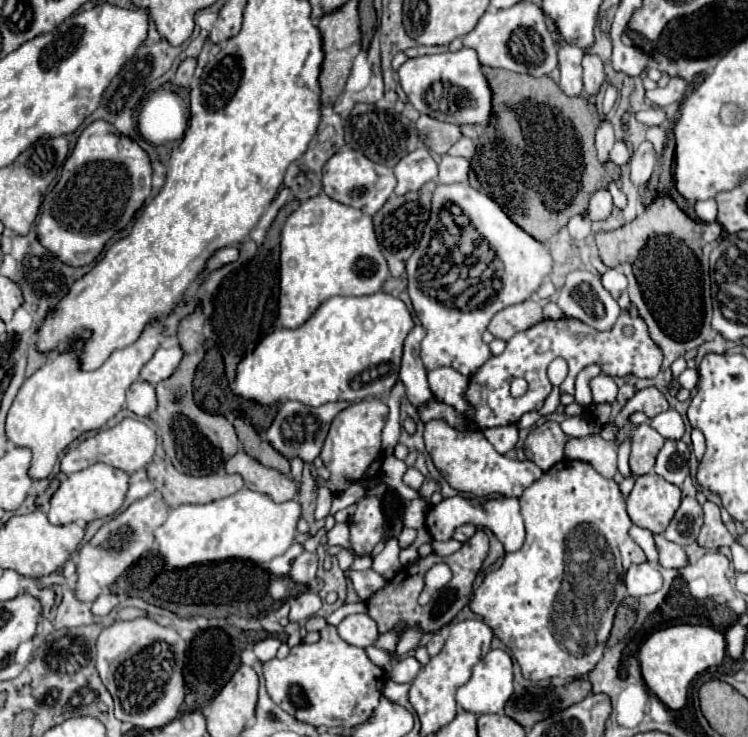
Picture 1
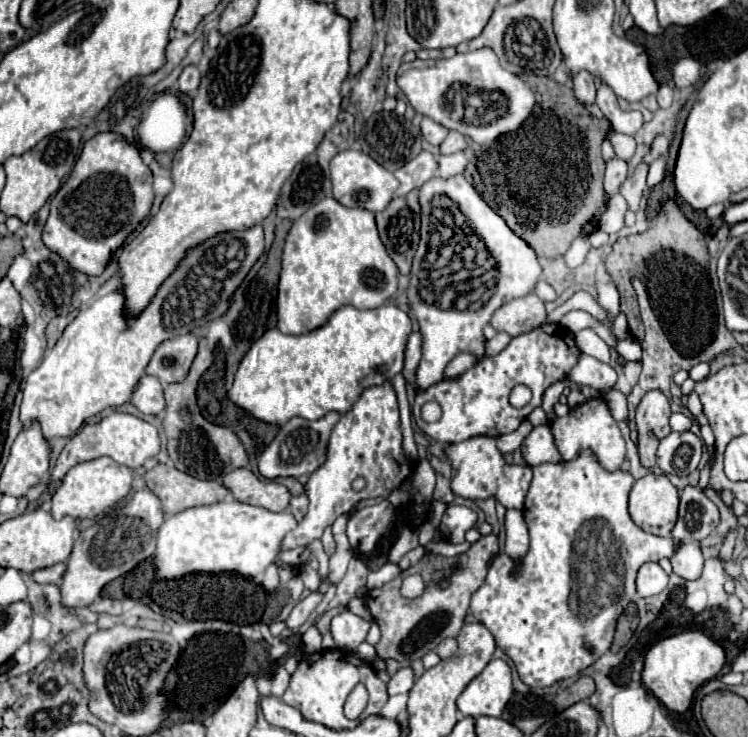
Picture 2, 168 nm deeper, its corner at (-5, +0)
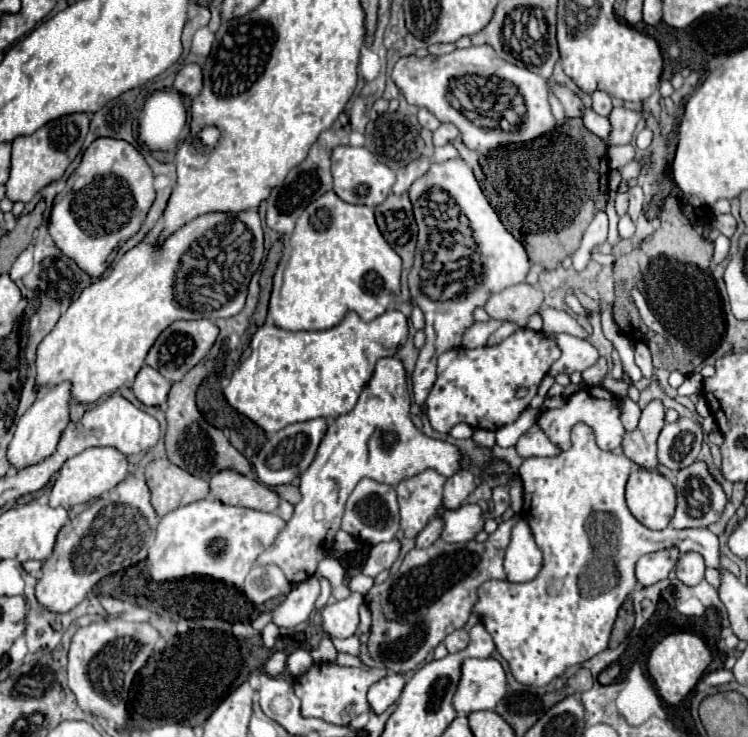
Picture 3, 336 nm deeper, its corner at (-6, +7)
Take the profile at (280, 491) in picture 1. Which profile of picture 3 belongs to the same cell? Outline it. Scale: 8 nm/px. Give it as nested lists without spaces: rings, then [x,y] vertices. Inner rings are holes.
[[[224,470],[214,474],[208,480],[210,494],[222,504],[228,506],[242,506],[242,508],[252,508],[252,510],[262,510],[262,512],[274,512],[278,508],[280,498],[264,484],[236,474],[232,470]]]

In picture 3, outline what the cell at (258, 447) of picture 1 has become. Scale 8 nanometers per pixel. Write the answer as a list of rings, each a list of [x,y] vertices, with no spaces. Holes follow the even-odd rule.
[[[288,484],[288,486],[278,486],[278,488],[274,488],[274,492],[276,492],[280,498],[288,500],[292,506],[300,502],[300,490],[298,490],[296,486],[292,486],[292,484]]]

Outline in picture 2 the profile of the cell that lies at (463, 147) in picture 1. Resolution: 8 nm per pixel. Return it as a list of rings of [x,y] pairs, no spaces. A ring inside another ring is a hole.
[[[451,131],[447,135],[447,139],[441,143],[441,153],[443,155],[449,155],[449,153],[457,153],[457,151],[465,151],[467,149],[467,139],[457,133],[457,131]]]

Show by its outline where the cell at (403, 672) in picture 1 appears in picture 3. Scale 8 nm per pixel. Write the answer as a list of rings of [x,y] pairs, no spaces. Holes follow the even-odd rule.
[[[388,674],[386,678],[378,680],[370,690],[368,690],[368,704],[374,714],[382,714],[388,710],[400,696],[404,688],[404,676],[400,674]]]

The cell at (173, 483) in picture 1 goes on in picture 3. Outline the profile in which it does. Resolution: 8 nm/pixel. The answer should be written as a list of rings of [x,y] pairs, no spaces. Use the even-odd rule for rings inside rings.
[[[152,460],[146,464],[146,482],[150,488],[150,500],[158,518],[168,512],[186,506],[190,502],[208,496],[208,482],[190,476],[170,460]]]

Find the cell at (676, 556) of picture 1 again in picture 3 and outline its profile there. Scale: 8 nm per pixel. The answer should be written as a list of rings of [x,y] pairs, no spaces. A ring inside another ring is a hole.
[[[682,554],[676,566],[676,576],[686,586],[696,586],[704,578],[704,558],[700,554]]]

